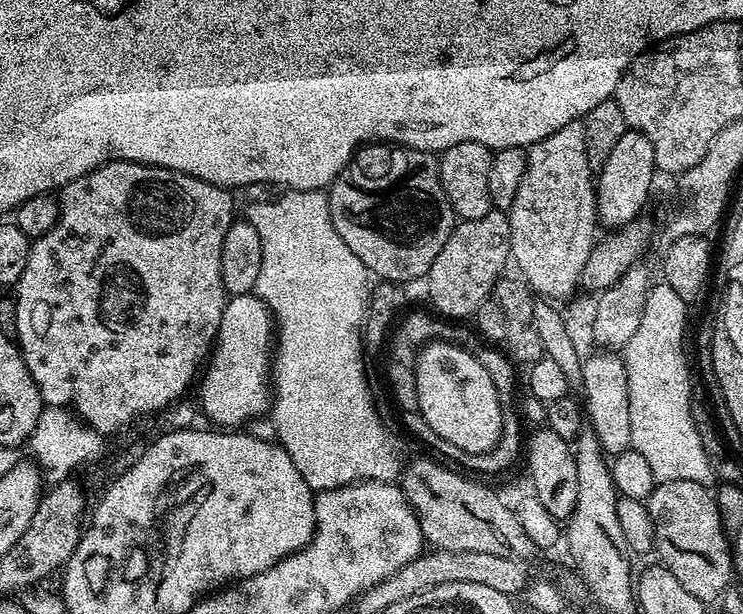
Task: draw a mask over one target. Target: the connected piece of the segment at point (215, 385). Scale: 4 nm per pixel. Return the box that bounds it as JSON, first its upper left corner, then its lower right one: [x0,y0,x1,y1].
[198,294,274,430]

